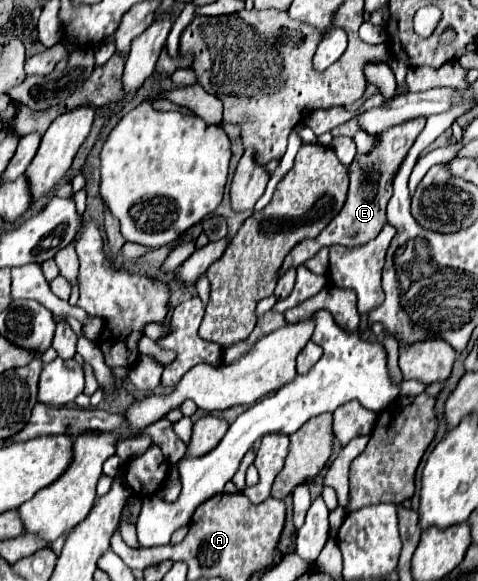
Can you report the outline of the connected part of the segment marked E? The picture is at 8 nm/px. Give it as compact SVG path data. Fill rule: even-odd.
M422 116L416 118L416 120L408 120L404 124L392 126L392 128L378 134L378 142L374 144L374 148L368 154L358 154L354 158L354 162L348 166L350 188L348 188L348 198L344 202L344 208L320 232L320 236L316 236L314 240L304 240L304 242L296 244L290 250L290 254L286 256L280 272L286 272L292 266L296 268L296 266L304 264L308 258L312 258L324 246L334 246L334 244L360 246L360 244L366 244L368 240L374 240L382 232L382 228L386 226L386 204L392 198L394 176L396 176L404 156L408 154L408 150L412 148L416 136L422 132L424 126L426 126L426 118Z

